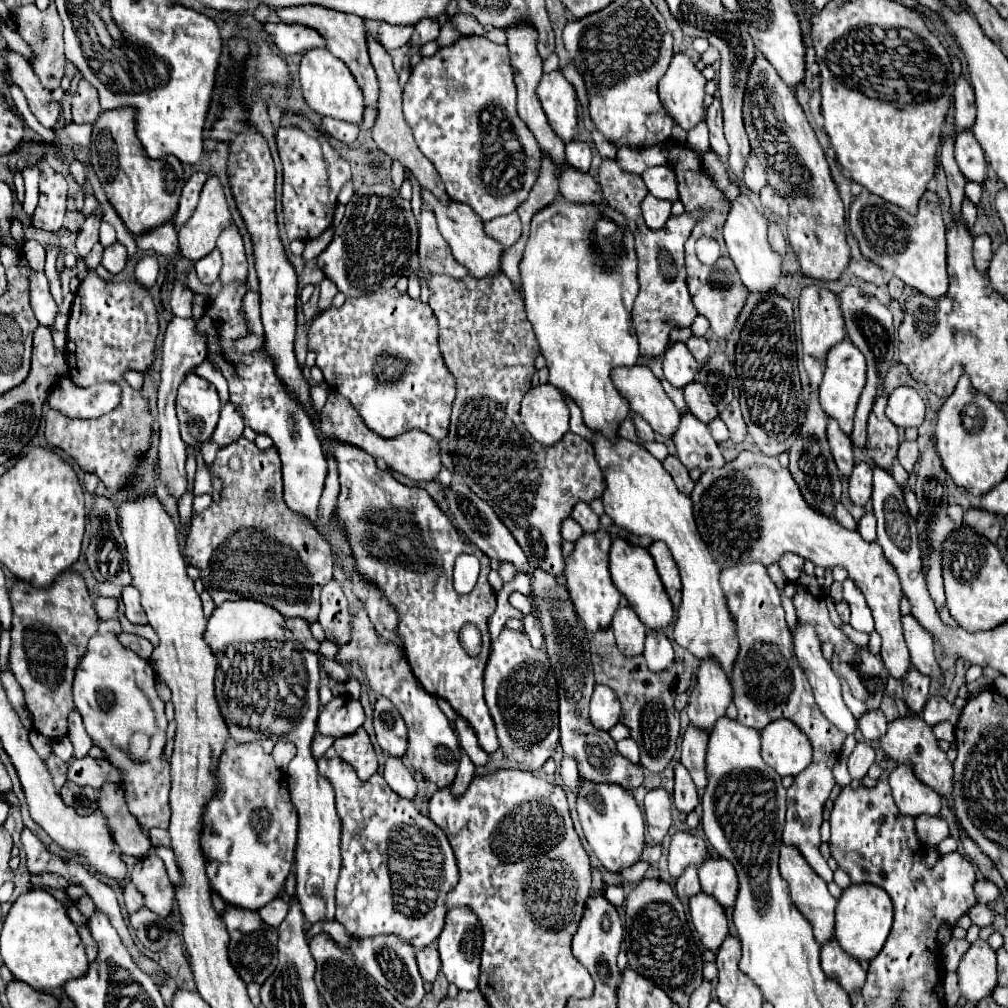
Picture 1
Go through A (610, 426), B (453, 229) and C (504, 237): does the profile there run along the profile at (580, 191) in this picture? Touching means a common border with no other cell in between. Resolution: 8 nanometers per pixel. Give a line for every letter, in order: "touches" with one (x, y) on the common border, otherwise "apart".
A: touches (579, 201)
B: apart
C: apart

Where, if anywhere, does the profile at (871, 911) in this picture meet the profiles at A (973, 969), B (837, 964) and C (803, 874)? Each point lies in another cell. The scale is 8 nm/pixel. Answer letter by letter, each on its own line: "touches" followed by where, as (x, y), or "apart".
A: apart
B: touches (845, 951)
C: touches (834, 919)

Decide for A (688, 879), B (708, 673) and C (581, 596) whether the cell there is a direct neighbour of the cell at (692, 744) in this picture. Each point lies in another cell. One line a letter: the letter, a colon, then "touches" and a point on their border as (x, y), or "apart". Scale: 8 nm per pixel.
A: apart
B: touches (699, 726)
C: apart

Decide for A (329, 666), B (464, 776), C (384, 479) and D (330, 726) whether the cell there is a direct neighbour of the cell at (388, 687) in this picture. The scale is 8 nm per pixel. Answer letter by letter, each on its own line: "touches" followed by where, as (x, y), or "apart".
A: touches (341, 664)
B: touches (455, 773)
C: touches (415, 675)
D: apart

